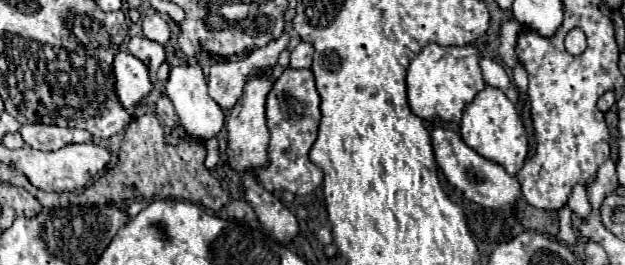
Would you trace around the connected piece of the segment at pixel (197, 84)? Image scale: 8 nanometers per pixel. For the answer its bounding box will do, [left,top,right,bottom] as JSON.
[166,63,224,139]

